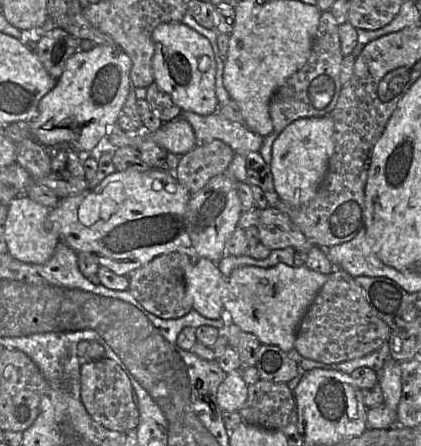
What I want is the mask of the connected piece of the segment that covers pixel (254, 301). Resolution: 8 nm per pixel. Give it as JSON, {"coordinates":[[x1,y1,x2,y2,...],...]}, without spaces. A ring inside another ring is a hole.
{"coordinates":[[284,263,269,268,240,267,227,277,224,309,230,313,233,324,254,334,261,344,276,345,288,352,294,349,299,324,327,278,328,275,306,266,293,267]]}

